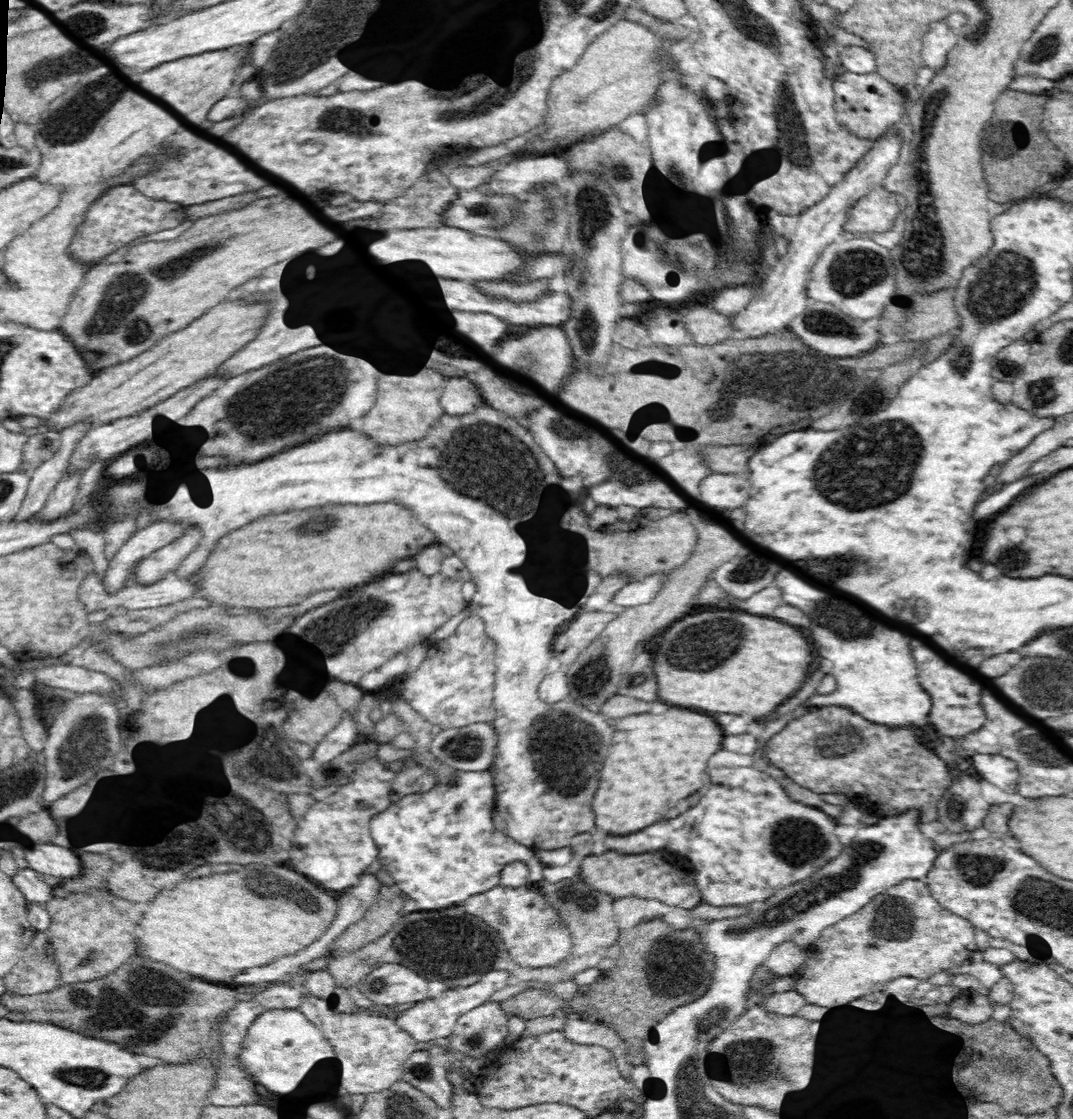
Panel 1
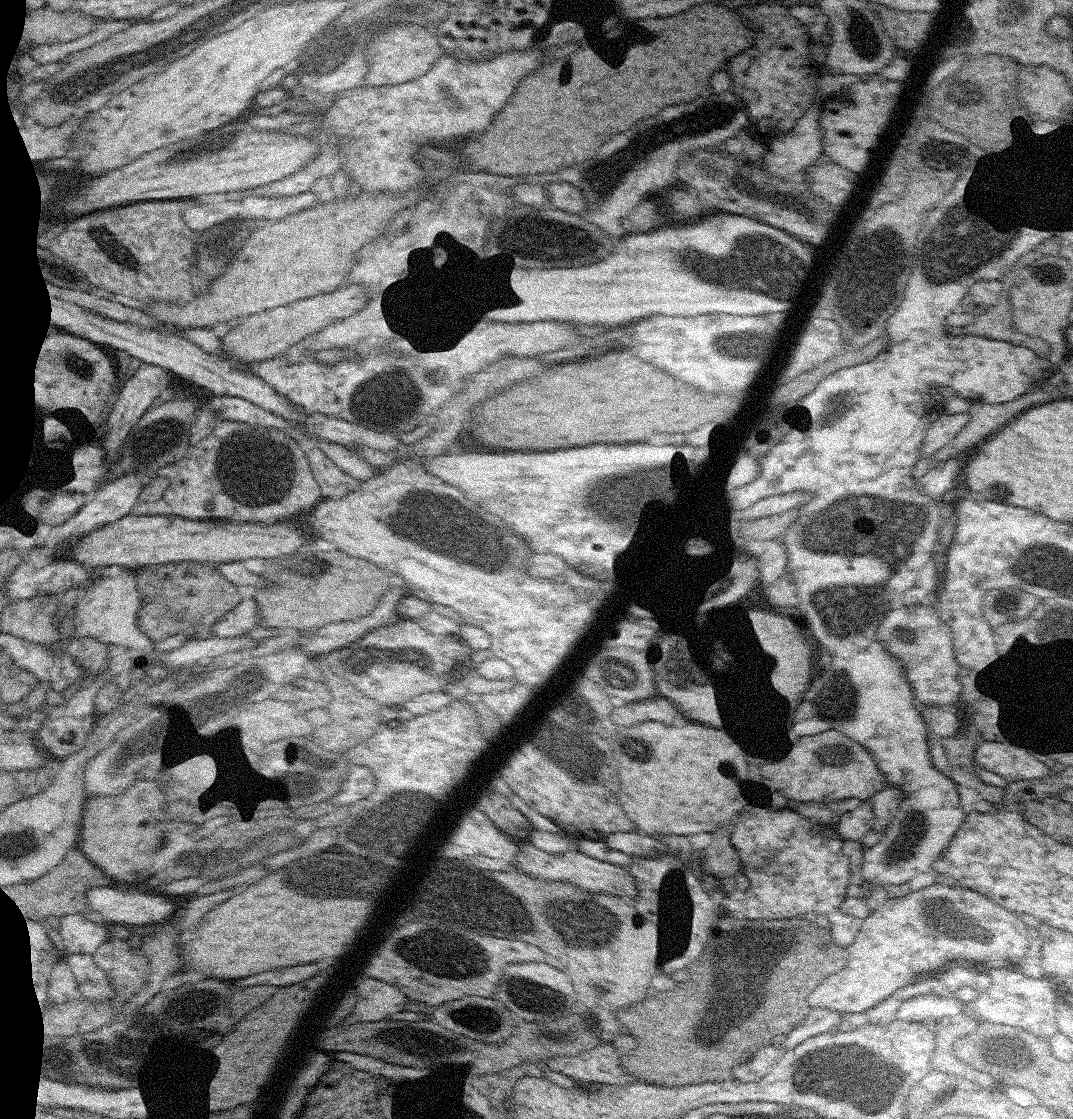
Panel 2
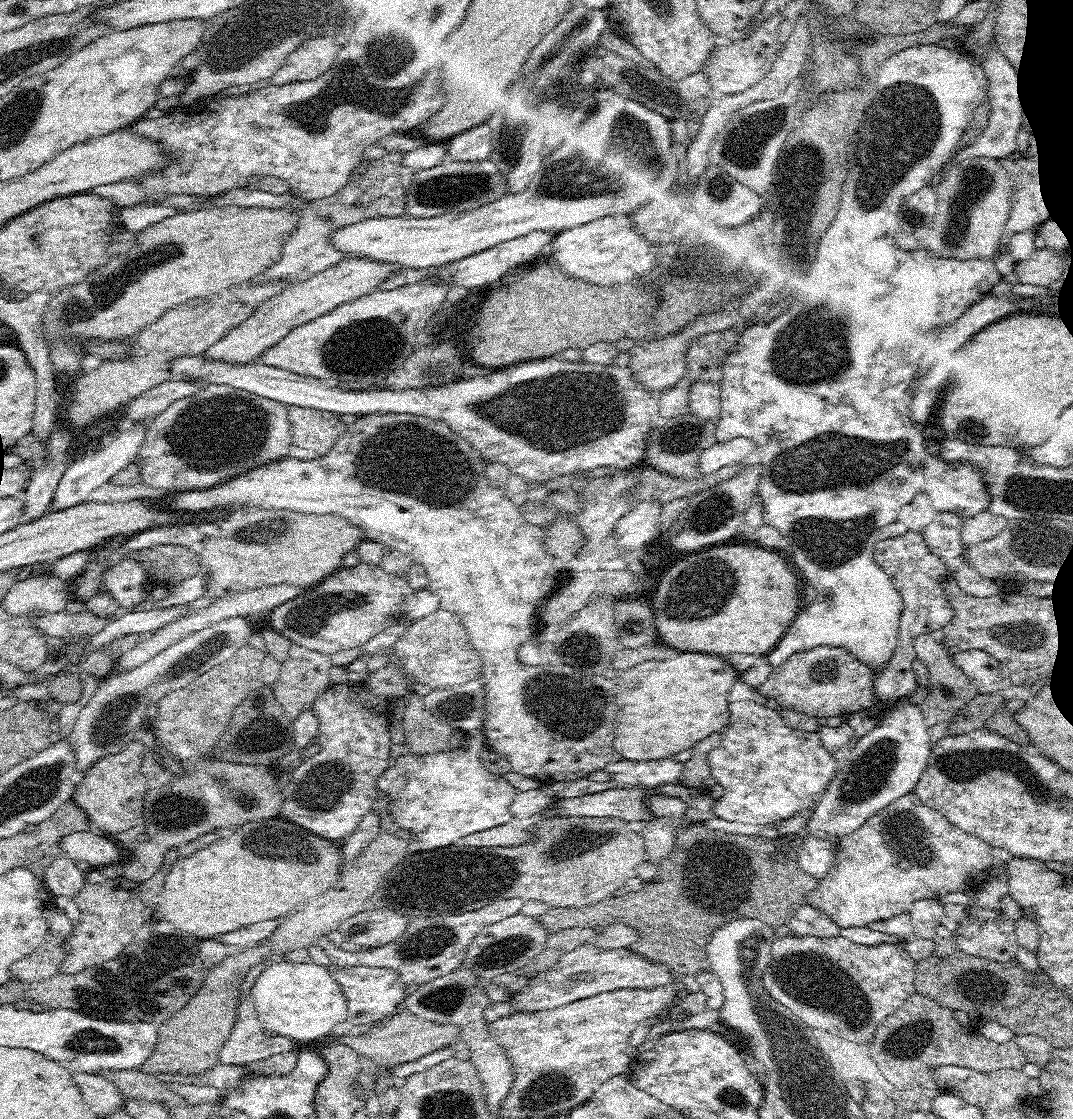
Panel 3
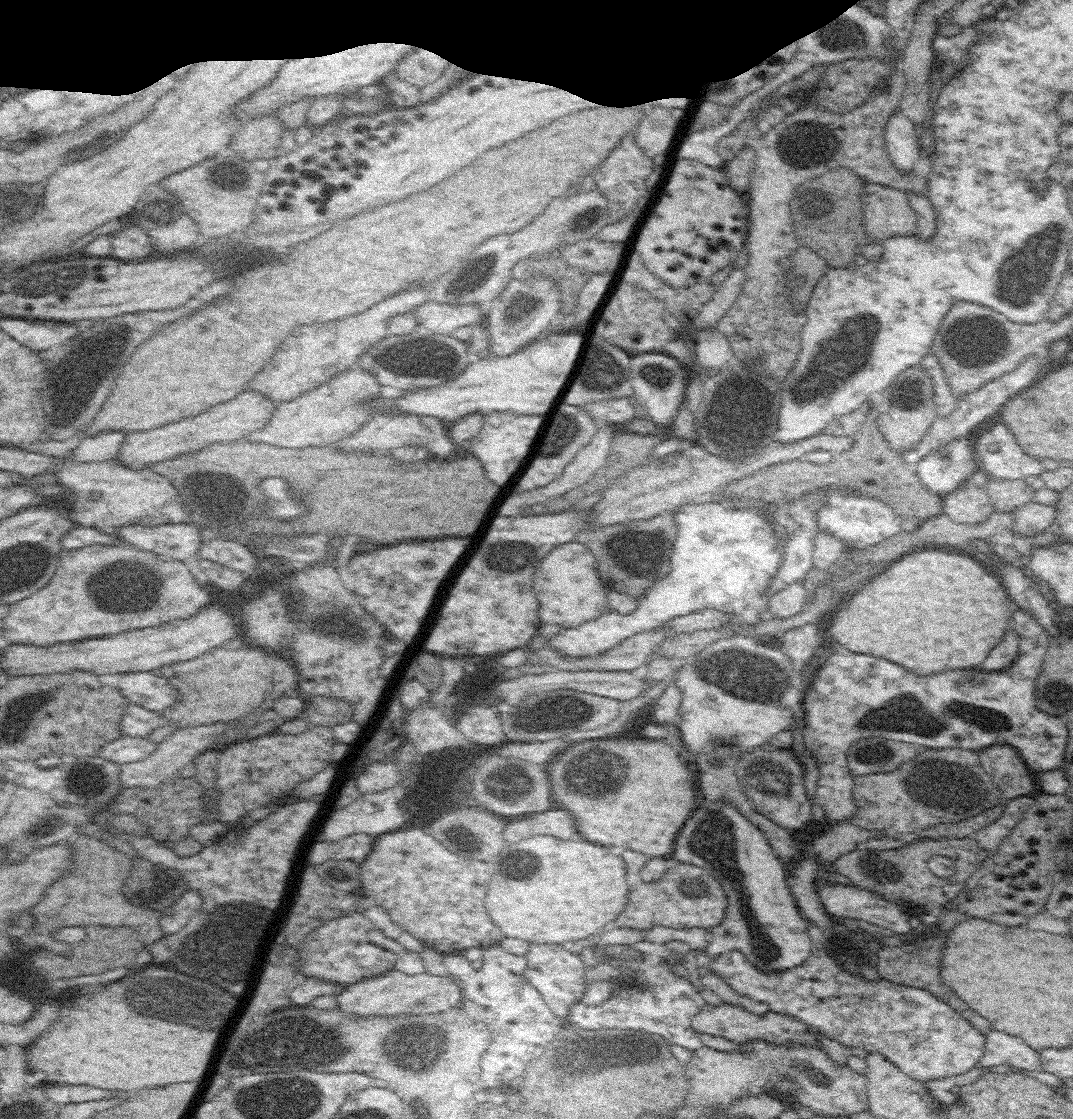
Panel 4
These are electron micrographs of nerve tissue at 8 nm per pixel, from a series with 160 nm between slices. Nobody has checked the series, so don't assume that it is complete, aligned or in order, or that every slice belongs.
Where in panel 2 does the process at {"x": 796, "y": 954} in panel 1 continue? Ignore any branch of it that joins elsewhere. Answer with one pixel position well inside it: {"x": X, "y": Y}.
{"x": 794, "y": 871}

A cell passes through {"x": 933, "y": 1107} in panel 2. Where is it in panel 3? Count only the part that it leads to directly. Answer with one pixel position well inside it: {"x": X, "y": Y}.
{"x": 907, "y": 1048}

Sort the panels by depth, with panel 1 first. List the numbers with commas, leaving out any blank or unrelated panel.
1, 3, 2, 4

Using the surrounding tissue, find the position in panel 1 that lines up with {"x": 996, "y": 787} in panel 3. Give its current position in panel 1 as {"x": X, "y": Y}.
{"x": 1000, "y": 881}

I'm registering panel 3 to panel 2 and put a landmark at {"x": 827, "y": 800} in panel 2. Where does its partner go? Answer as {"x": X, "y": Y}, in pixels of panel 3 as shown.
{"x": 810, "y": 715}

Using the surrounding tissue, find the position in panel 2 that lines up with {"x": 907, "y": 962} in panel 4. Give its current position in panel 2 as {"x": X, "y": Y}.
{"x": 1065, "y": 819}

